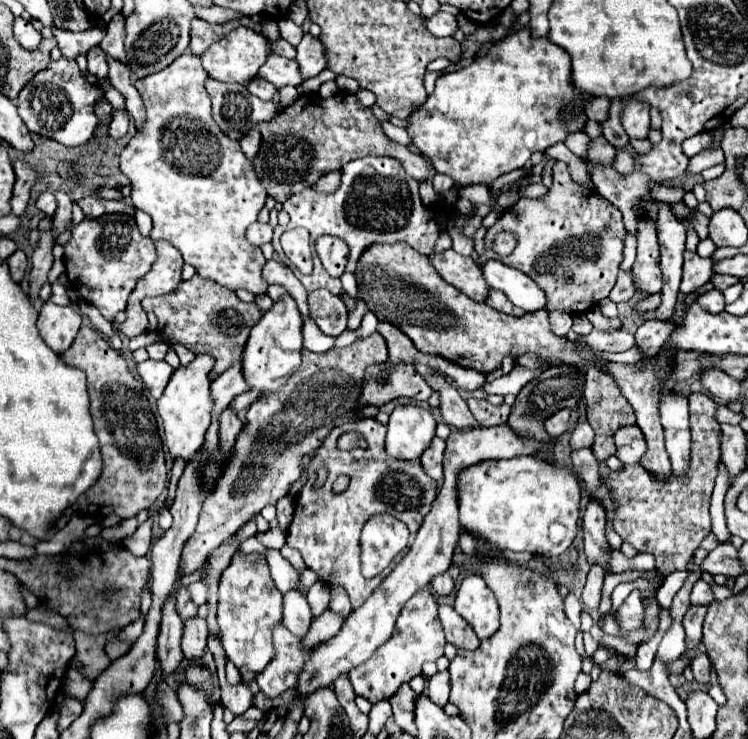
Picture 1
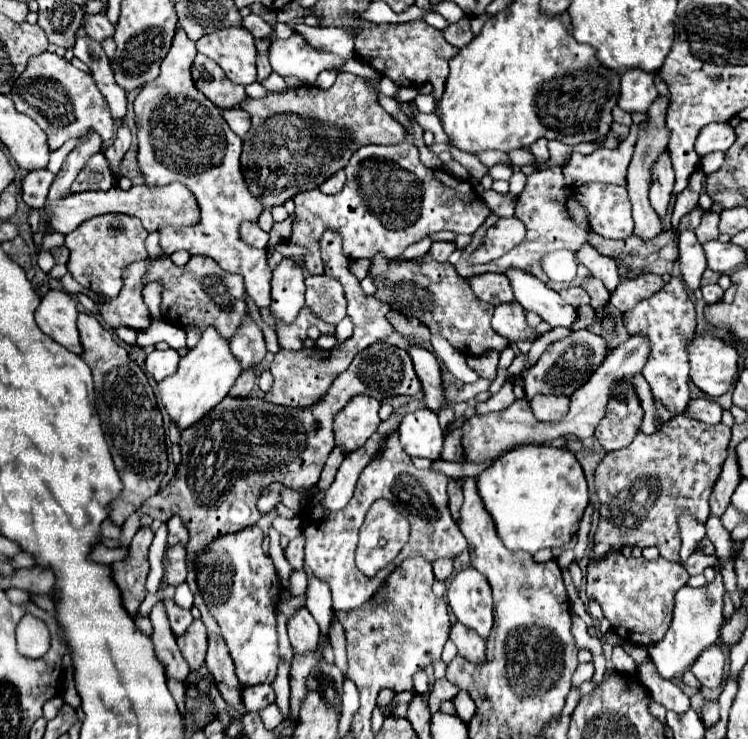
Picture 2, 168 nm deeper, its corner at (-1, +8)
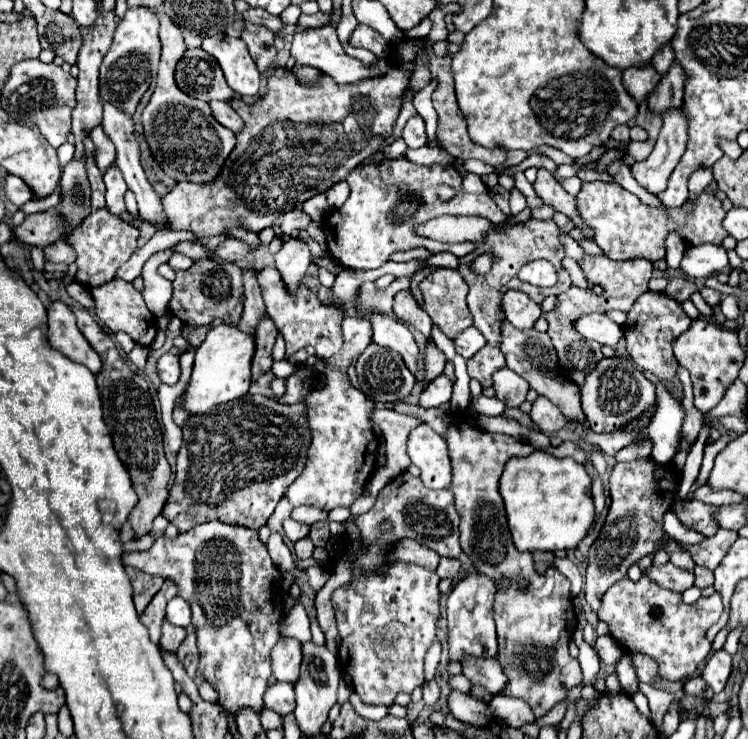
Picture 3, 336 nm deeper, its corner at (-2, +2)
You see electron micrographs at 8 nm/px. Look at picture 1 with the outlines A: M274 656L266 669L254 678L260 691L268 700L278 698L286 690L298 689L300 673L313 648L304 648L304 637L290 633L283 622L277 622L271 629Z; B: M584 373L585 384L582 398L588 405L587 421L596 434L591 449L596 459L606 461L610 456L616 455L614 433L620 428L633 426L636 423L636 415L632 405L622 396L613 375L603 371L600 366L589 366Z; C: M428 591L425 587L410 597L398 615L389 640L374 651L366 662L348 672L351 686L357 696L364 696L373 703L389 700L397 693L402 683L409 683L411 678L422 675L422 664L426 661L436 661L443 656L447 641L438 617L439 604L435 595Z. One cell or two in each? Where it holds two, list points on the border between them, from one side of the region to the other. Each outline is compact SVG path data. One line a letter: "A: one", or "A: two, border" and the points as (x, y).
A: one
B: one
C: one

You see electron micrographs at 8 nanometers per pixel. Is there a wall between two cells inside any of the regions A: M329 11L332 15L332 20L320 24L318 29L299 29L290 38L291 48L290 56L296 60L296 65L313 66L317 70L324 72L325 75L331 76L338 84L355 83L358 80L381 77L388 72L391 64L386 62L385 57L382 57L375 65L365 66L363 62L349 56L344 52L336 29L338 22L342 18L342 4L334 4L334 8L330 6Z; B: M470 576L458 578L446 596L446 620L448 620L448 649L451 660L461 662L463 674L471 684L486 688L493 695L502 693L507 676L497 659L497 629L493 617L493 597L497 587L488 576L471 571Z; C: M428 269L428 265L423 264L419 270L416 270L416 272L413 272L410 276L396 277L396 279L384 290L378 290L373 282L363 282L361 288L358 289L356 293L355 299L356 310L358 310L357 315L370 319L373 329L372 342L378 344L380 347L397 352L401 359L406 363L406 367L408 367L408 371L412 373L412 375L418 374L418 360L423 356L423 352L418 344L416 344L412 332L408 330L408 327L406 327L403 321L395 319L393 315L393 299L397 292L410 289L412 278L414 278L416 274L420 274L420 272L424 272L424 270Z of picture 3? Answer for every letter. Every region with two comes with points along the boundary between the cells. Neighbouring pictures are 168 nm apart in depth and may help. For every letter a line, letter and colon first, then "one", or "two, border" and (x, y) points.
A: one
B: two, border (496, 657), (483, 657), (464, 653), (460, 660)
C: two, border (393, 316), (374, 312), (370, 319)

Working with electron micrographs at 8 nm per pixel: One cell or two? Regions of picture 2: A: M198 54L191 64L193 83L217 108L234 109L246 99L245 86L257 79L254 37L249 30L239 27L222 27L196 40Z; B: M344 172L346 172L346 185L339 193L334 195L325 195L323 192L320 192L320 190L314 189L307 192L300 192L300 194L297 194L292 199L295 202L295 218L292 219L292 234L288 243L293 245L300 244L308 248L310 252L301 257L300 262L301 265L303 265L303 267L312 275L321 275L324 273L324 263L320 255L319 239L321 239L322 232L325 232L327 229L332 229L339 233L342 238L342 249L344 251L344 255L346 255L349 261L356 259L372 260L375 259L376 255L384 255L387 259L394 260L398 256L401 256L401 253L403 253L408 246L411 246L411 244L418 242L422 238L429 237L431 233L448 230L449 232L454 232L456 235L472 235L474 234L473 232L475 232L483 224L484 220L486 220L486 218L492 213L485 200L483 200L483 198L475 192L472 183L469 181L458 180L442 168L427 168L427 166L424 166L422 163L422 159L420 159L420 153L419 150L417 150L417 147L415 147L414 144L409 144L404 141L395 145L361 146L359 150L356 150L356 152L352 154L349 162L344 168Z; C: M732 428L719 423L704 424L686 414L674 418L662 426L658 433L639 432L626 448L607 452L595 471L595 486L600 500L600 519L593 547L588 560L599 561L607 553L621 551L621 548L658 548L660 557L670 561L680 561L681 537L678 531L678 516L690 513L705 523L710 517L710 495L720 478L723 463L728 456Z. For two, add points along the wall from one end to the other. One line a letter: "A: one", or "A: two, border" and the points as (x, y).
A: two, border (198, 53), (203, 53), (210, 57), (233, 82), (244, 86)
B: one
C: one

